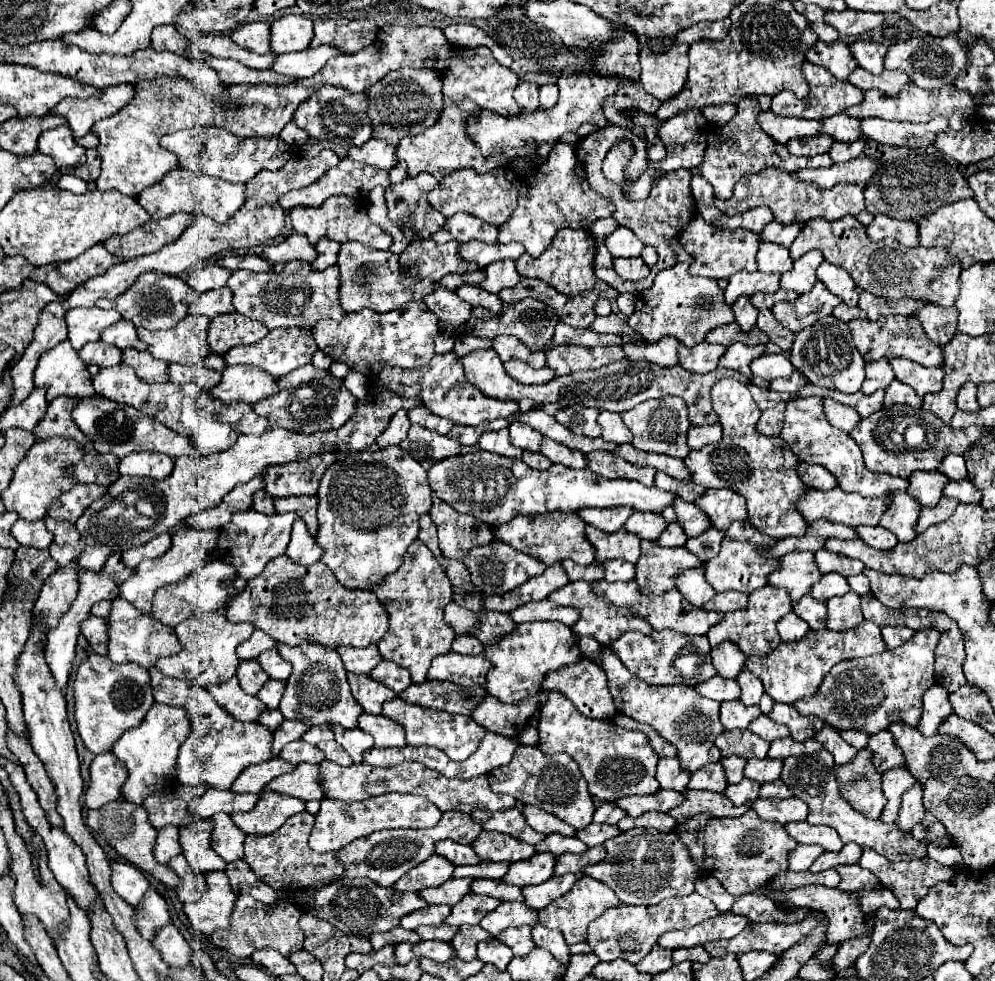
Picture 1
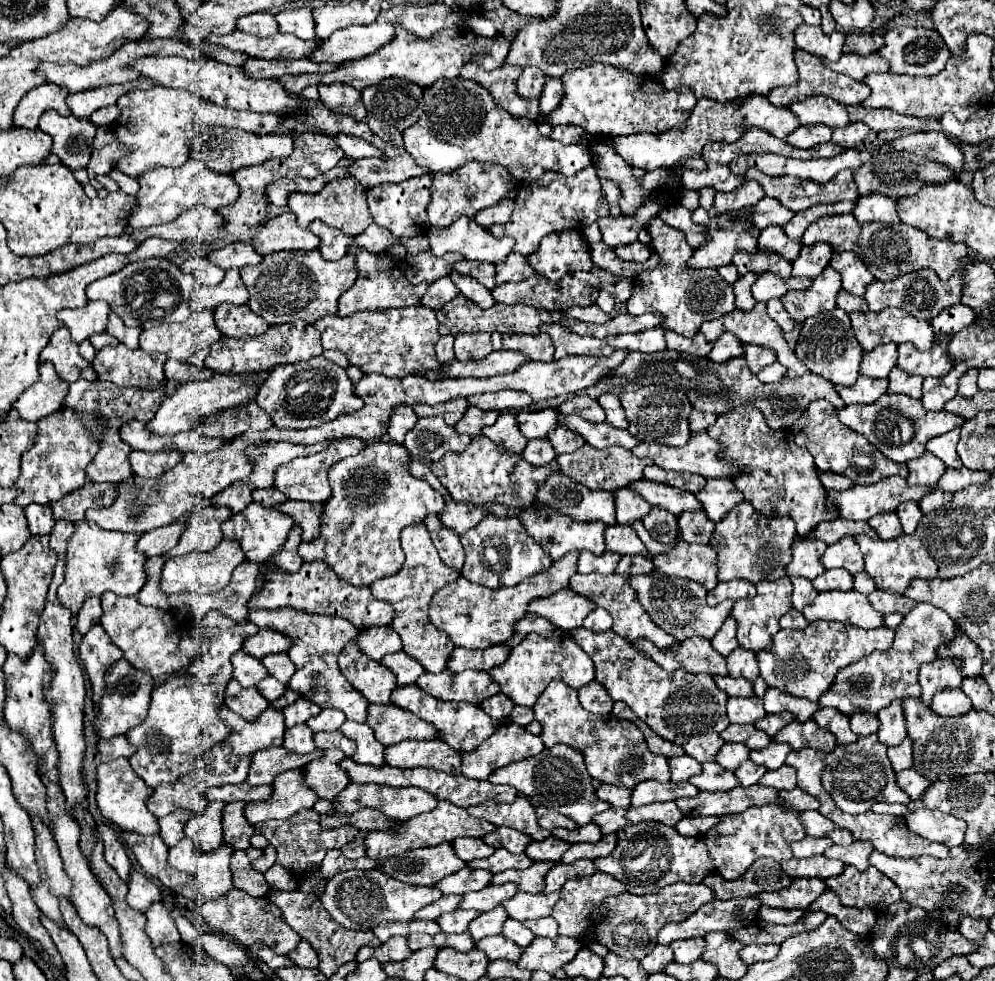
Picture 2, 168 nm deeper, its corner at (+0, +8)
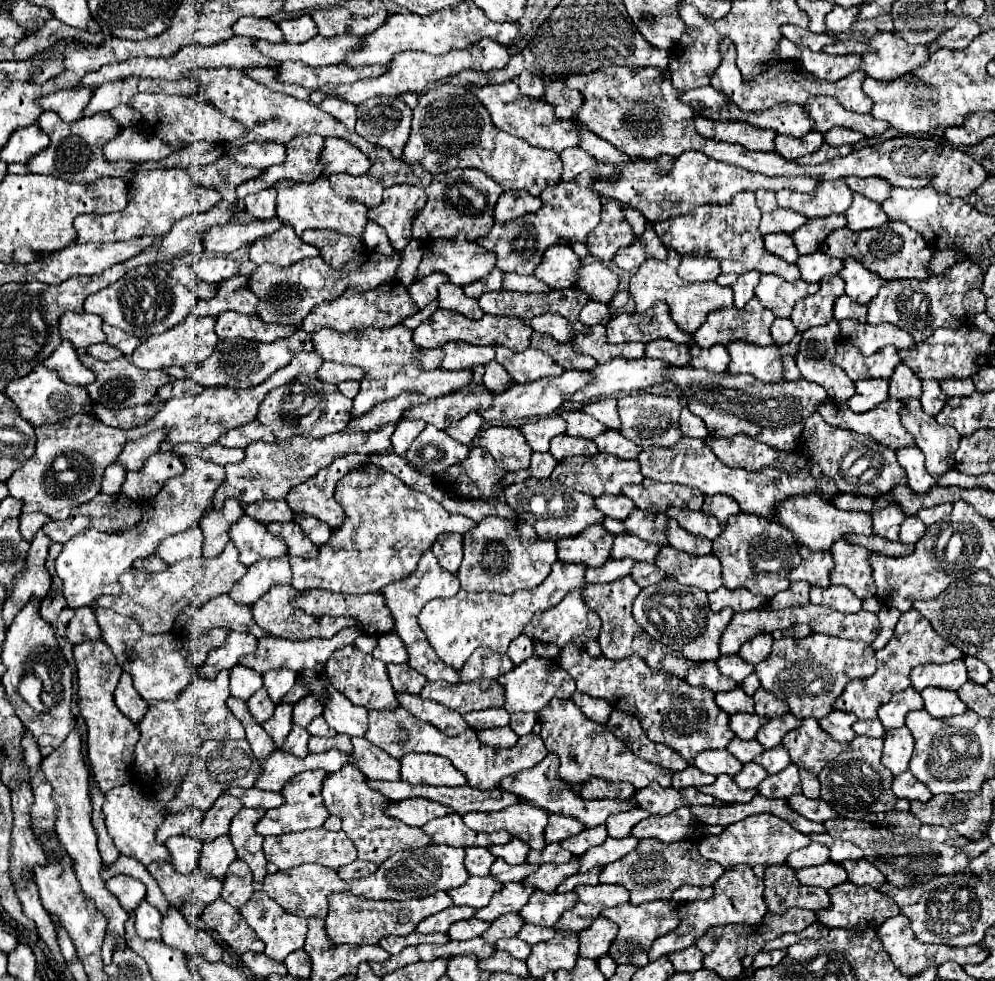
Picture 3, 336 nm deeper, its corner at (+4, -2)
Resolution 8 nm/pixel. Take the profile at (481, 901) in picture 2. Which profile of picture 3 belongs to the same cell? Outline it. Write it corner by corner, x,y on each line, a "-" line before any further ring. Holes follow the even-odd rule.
521,882
505,884
505,886
499,890
499,894
495,894
485,908
475,910
475,918
493,922
493,920
499,918
501,914
519,912
519,910
523,908
523,904
527,904
527,898
529,898
533,892
535,892
535,888
525,886
525,884
521,884

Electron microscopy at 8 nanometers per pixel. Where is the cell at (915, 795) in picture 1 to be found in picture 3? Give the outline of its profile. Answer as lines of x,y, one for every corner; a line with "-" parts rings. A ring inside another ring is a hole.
909,770
895,776
891,790
897,798
905,798
905,800
911,800
911,802
913,800
927,802
931,798
931,792
927,790
927,786
923,786
917,778
913,778
913,774

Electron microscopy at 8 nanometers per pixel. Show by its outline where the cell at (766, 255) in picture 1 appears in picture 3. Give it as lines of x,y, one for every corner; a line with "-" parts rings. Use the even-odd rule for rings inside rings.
767,234
763,242
765,242
765,248
767,248
771,254
787,260
789,264
795,264
795,262
797,262
799,254
797,254
795,244
791,242
791,236
789,236
789,234

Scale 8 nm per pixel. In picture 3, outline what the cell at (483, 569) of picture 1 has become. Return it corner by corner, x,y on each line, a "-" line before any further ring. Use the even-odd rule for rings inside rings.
487,516
473,530
463,534
463,562
457,578
467,592
513,594
539,586
549,576
555,560
555,544
541,540
527,522

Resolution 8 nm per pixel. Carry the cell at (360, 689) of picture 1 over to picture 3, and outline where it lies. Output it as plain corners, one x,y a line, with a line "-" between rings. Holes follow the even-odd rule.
359,636
351,646
335,650
335,654
327,660
325,666
327,678
345,698
349,698
357,706
363,706
367,710
395,710
399,704
391,680
387,676
387,668
385,668
387,664
371,656
373,648
375,648
375,638

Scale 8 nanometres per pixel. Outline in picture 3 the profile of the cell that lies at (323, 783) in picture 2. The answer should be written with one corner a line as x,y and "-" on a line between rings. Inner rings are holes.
347,764
339,768
337,772
327,774
323,780
323,790
321,790
325,808
329,814
335,814
343,820
343,832
349,836
349,840
355,844
359,852
359,860
381,864
387,860
391,854
401,852
401,850
415,850
419,846
427,846
427,834
423,834
421,828
411,828
403,822
395,822
389,816
383,814
383,802
387,802
379,792
371,790
365,784
365,776
353,766

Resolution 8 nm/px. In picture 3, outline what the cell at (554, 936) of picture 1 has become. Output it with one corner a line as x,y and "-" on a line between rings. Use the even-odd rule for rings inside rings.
525,924
519,934
517,934
521,940
525,940
527,944
537,944
537,942
547,942
555,936
555,930
553,928
543,928
543,926
531,926
531,924

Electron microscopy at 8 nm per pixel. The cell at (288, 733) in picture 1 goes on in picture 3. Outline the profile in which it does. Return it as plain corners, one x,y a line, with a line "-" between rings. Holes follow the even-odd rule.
305,696
303,700
293,704
293,724
305,728
305,726
309,726
311,718
321,716
321,712
323,712
323,704
317,698

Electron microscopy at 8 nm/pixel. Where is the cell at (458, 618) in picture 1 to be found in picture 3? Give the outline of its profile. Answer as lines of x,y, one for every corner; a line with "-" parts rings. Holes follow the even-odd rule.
555,562
555,570
551,570
551,578
547,578
547,582
543,582
543,586
537,586
535,590
519,590
511,596
505,596
505,594
495,594
495,592
465,592
465,590
459,590
455,596
451,598
433,598
431,602
427,602
427,606
421,610
421,614
417,616
419,620
419,626
421,630
425,632
429,644
433,646
433,650
437,652
437,656
449,664
451,668
455,670
461,670
463,664
469,660
469,656
473,654
475,648
479,646
485,646
485,648
491,648
499,654
505,654
509,644
519,636
523,634
523,628
529,624
529,620
533,618
533,614
537,610
549,610
553,606
557,606
567,592
571,590
577,590
577,588
583,588
585,586
585,574
587,566
583,564
563,564
563,562

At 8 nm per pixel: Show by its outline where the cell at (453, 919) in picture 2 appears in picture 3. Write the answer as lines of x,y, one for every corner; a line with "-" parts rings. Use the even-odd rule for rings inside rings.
471,918
471,920
455,922
455,926
451,926
451,930
447,932
447,936
449,936
451,940
471,940
471,938
475,938
475,936
481,936
487,928
489,928
489,922

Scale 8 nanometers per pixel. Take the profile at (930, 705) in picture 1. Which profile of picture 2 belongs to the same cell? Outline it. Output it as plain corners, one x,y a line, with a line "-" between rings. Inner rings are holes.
937,658
931,664
923,664
919,668
919,684
921,684
921,698
925,704
931,702
933,694
943,688
959,688
963,680
961,674
961,660
953,658

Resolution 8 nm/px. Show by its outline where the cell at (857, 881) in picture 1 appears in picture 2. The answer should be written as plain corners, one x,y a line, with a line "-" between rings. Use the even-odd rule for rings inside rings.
847,866
841,876
827,878
827,888
833,890
843,906
849,908
887,908
901,898
901,892
893,880
881,874
877,868
867,868
859,872
853,866

